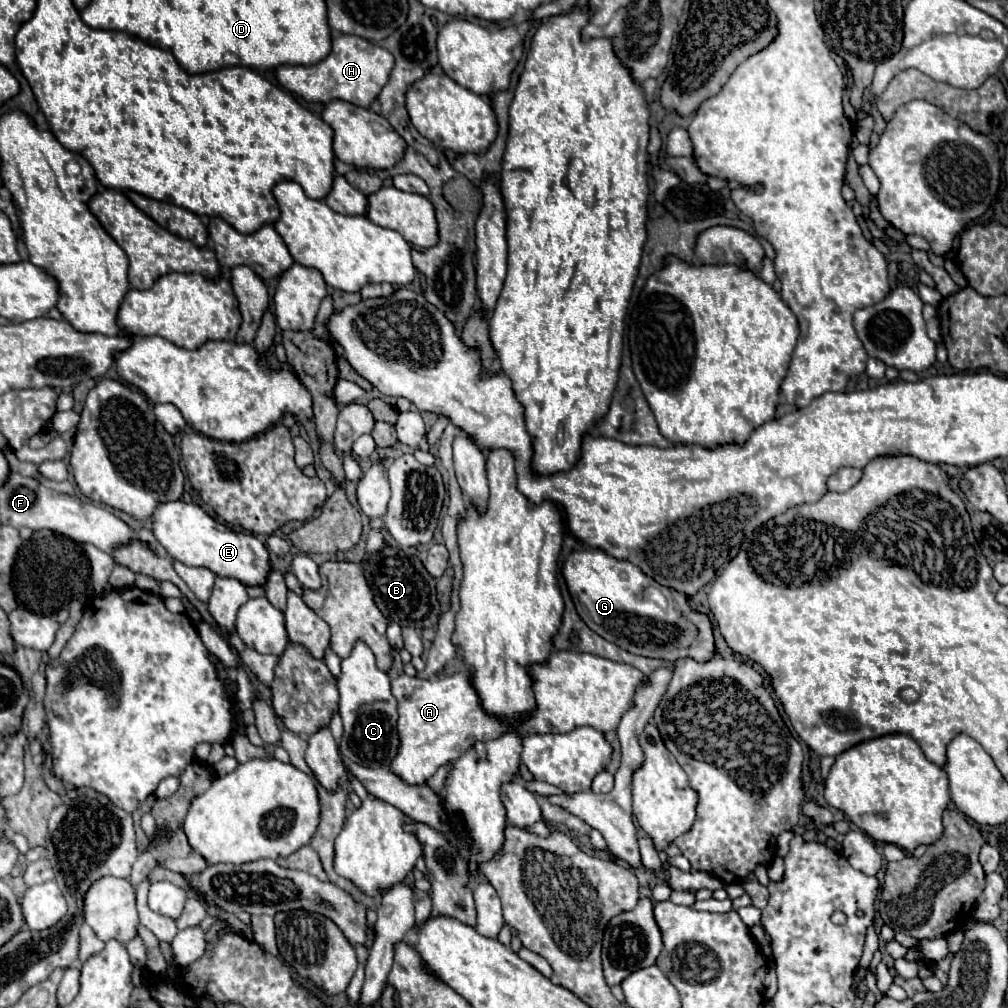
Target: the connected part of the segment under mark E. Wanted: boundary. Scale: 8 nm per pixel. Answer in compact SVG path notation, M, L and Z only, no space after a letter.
M181 500L159 504L153 514L153 534L173 560L179 560L187 566L209 568L213 574L235 578L245 586L265 586L267 576L273 570L269 550L257 536L235 532L233 528L221 524L217 528L217 522L197 504L185 504Z

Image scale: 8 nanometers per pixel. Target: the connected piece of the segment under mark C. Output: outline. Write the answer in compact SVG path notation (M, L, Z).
M357 642L351 656L341 660L341 676L337 678L337 686L341 692L339 714L345 726L341 740L343 758L369 768L389 768L399 748L399 734L395 728L397 700L391 696L389 676L377 670L375 656L363 642Z

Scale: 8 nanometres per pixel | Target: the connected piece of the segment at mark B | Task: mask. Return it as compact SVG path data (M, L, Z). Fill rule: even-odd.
M383 546L363 562L363 576L373 592L377 608L387 620L417 630L433 628L437 624L441 610L435 592L435 578L423 568L419 558L405 554L395 546Z

